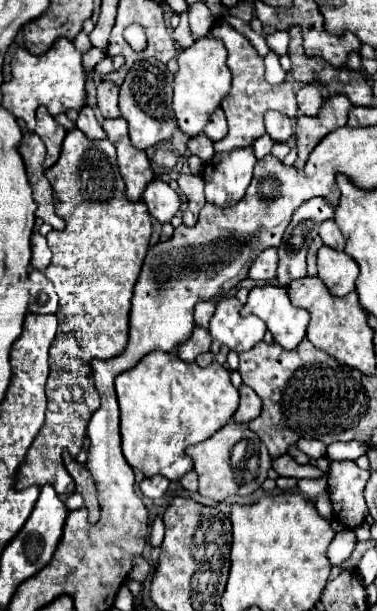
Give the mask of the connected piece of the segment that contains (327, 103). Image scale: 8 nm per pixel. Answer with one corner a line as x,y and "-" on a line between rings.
332,96
332,98
324,100
324,104
316,116
298,118
298,122
296,122
298,160
296,160
294,168
304,168
310,152
316,148
316,144
326,134
330,134
332,130
336,130
340,126
346,126
350,108
352,108
352,104
346,96

